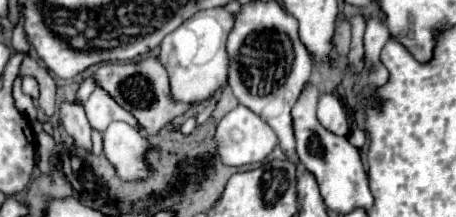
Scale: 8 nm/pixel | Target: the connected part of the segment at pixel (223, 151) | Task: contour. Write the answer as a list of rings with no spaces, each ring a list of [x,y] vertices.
[[[238,104],[232,112],[228,112],[216,126],[216,134],[214,134],[214,142],[216,142],[216,152],[222,160],[224,166],[246,166],[246,164],[254,164],[254,162],[264,162],[266,156],[274,150],[274,146],[278,144],[278,138],[274,134],[274,130],[258,116],[254,114],[250,108]]]

